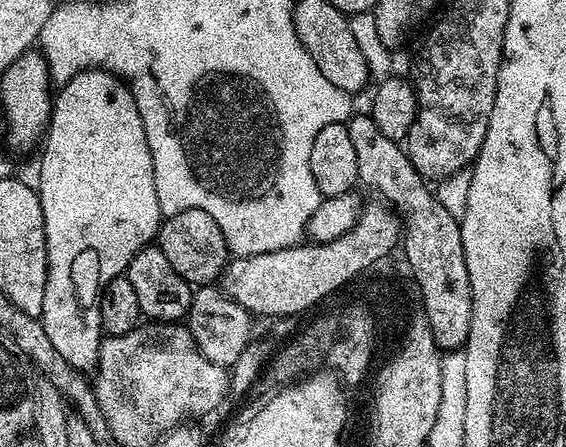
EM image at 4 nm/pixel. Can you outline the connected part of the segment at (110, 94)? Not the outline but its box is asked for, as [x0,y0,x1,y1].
[37,70,161,373]

